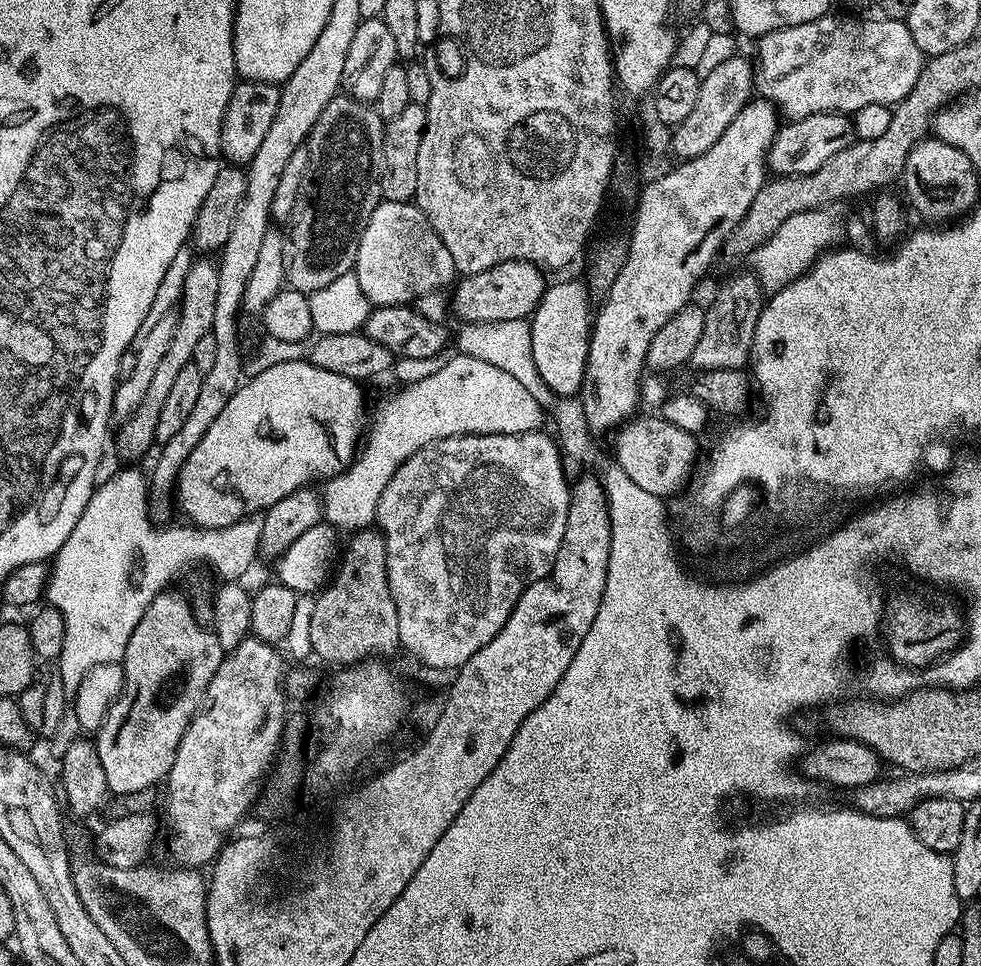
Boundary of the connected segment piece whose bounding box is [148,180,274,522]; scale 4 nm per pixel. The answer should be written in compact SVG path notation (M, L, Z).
M256 180L251 188L246 190L245 200L234 218L233 226L230 228L229 238L219 253L217 268L218 272L218 299L214 305L214 322L212 323L211 335L218 346L215 361L210 365L210 370L203 372L204 381L202 390L198 393L198 399L194 405L194 410L186 418L186 423L182 425L182 430L170 438L170 442L159 445L160 457L156 460L156 465L150 472L150 483L148 485L148 515L157 521L164 522L168 516L168 511L174 508L174 493L176 481L180 479L180 471L185 462L190 458L194 446L202 442L206 430L214 426L214 418L222 414L226 402L234 398L236 391L240 389L242 383L242 373L245 371L245 357L240 357L240 324L236 321L236 315L241 315L243 309L243 294L246 291L246 284L253 273L254 265L257 264L258 253L261 252L261 243L265 239L266 232L272 220L272 203L274 202L274 191L272 184L264 184L264 180Z

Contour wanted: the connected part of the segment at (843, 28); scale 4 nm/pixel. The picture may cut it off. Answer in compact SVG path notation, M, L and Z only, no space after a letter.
M829 14L827 16L823 16L822 18L818 18L814 22L806 22L802 26L790 26L789 28L779 28L778 30L774 30L773 32L767 32L766 35L759 37L758 44L760 44L760 64L758 60L758 67L754 72L754 88L757 93L763 99L769 100L776 106L777 109L781 113L785 112L785 117L788 120L801 120L802 118L806 118L810 114L822 114L823 112L839 112L841 114L851 114L857 112L862 106L870 106L871 104L887 104L889 106L895 106L900 103L900 101L905 100L907 96L910 94L910 90L914 90L914 82L918 82L918 78L920 77L920 72L924 69L924 65L926 63L926 57L923 52L918 50L918 42L914 42L914 38L910 38L910 30L908 29L907 23L902 20L890 20L887 18L879 18L880 20L864 20L859 24L858 21L855 20L852 16L835 16L835 14Z

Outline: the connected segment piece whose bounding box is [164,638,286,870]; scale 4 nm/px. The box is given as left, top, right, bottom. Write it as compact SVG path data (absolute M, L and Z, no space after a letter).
M257 638L246 639L237 648L231 649L218 666L204 695L204 702L192 717L186 734L182 734L174 766L166 777L168 789L164 792L164 820L172 831L168 852L176 859L177 865L197 870L203 869L203 864L211 865L229 837L237 831L238 827L234 824L236 816L244 812L244 804L248 804L248 800L252 800L252 792L256 792L256 788L248 788L248 784L252 784L252 776L268 764L268 756L272 757L276 736L280 736L280 724L262 724L268 720L272 706L266 702L262 704L260 700L268 700L272 696L252 696L252 692L262 694L278 690L278 678L286 669L286 663L285 657L276 652L279 652L277 645Z

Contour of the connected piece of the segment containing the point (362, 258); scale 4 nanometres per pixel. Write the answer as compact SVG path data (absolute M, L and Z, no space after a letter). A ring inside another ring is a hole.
M384 200L370 214L370 222L360 236L360 245L356 255L355 274L362 285L362 294L366 294L369 305L407 304L411 305L418 297L431 292L446 289L457 279L454 258L450 258L450 250L438 238L438 234L430 226L427 216L421 208L412 202L394 202Z

